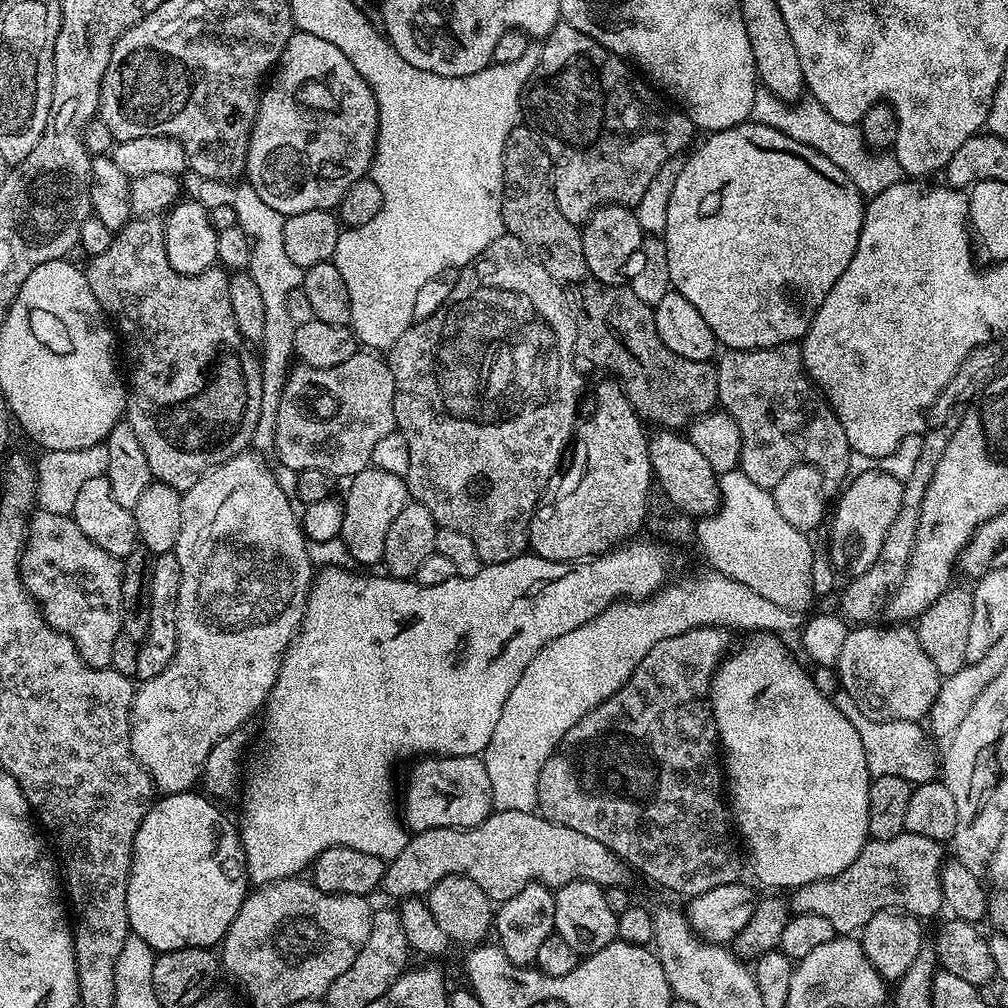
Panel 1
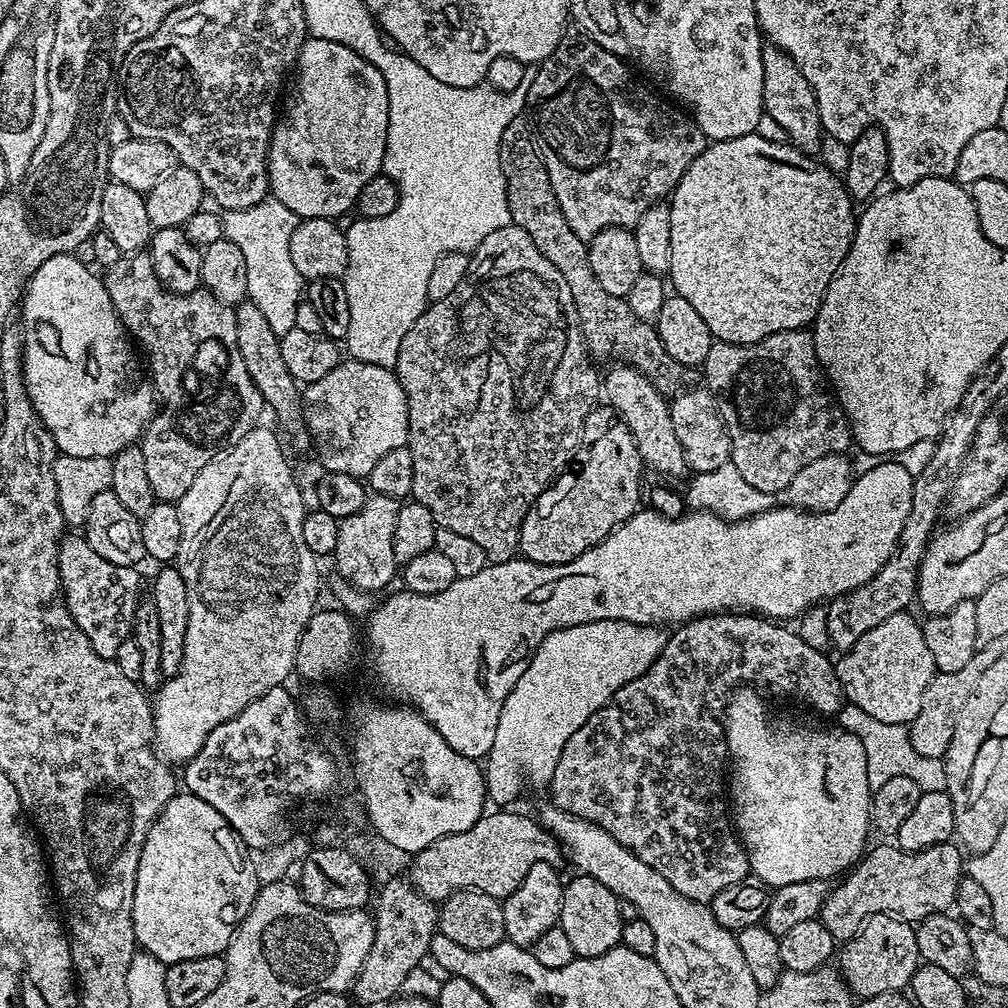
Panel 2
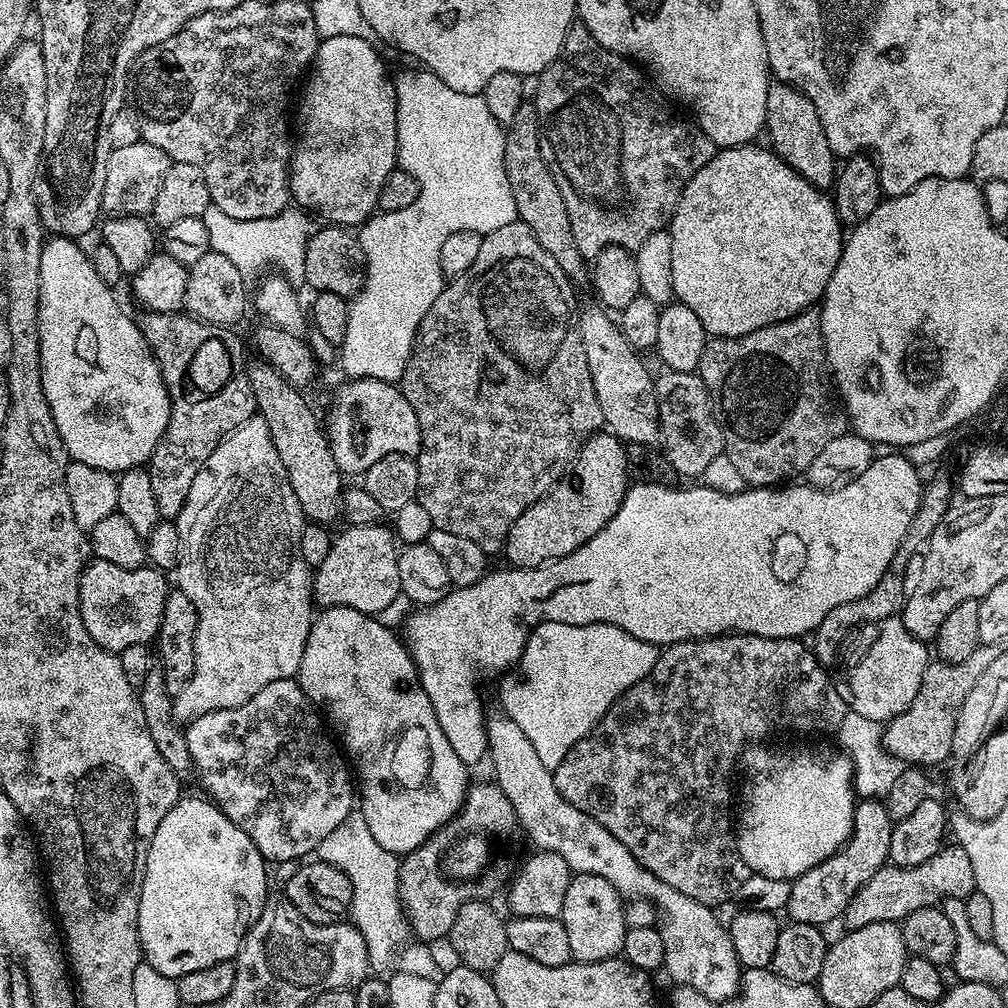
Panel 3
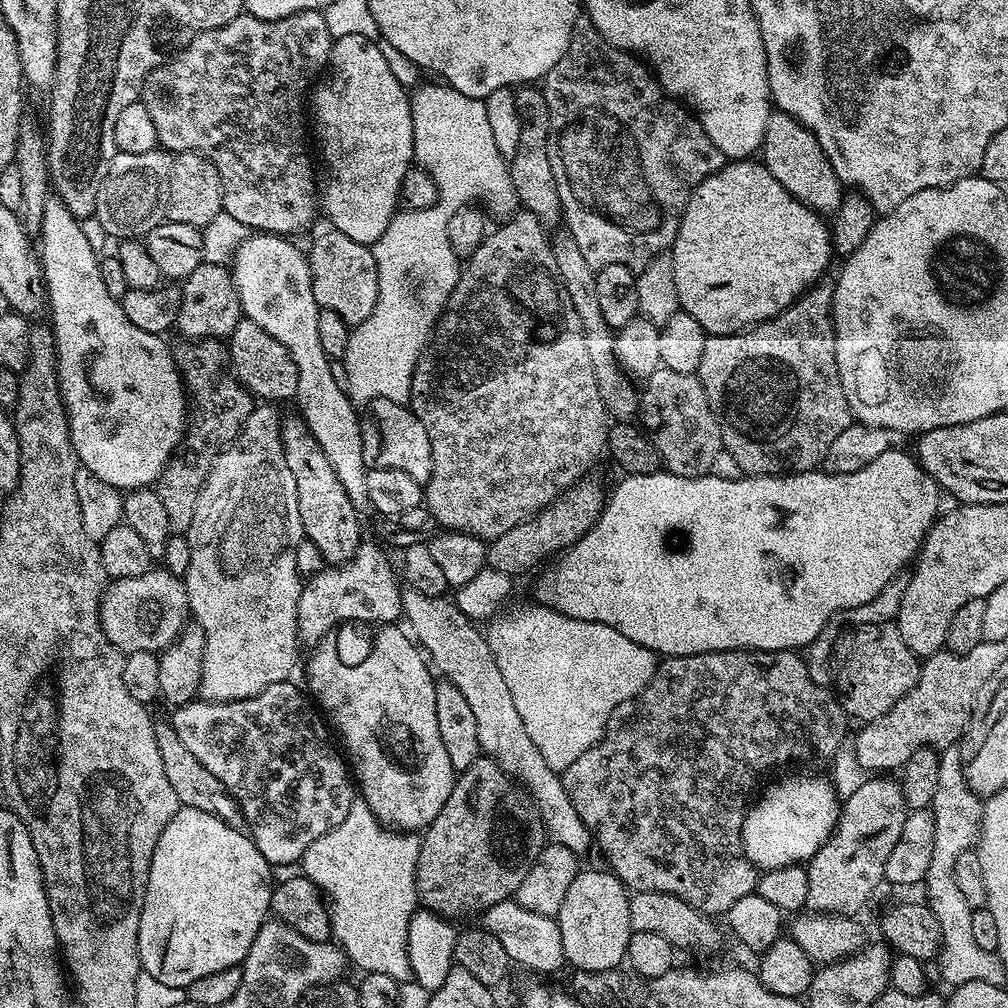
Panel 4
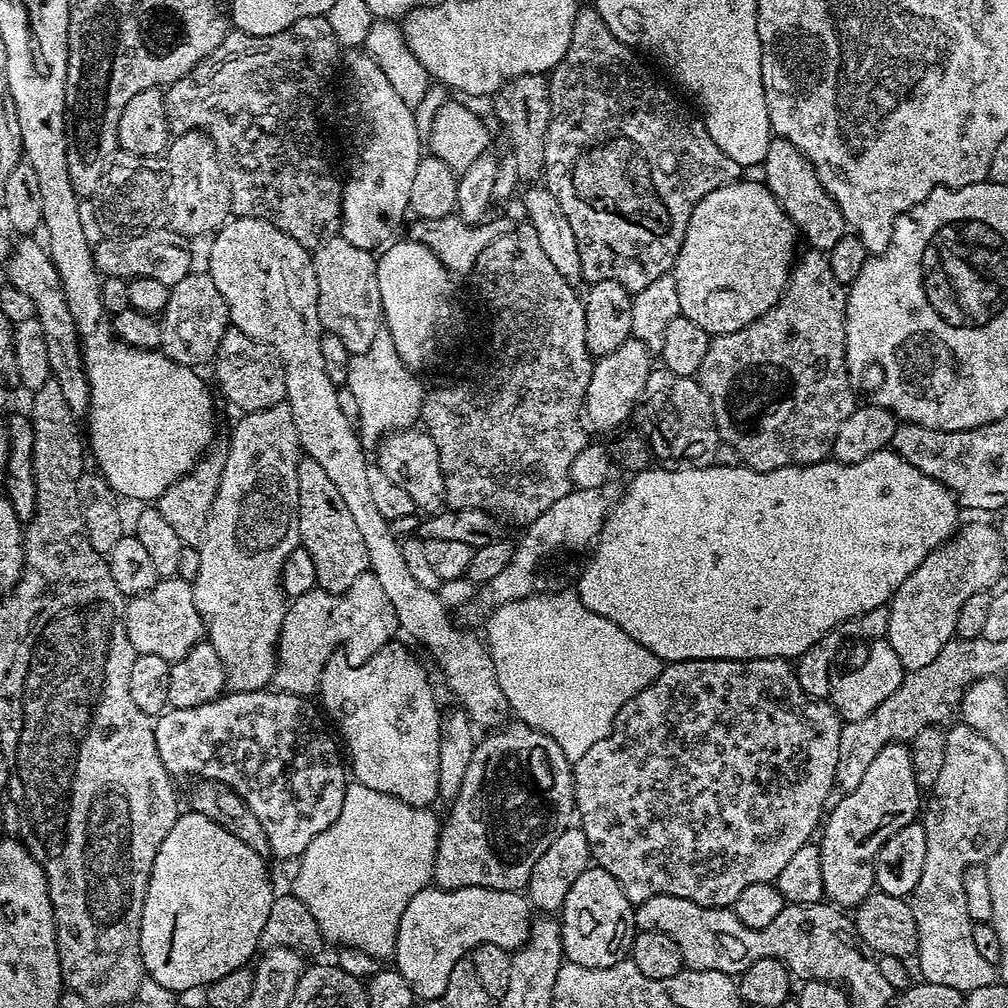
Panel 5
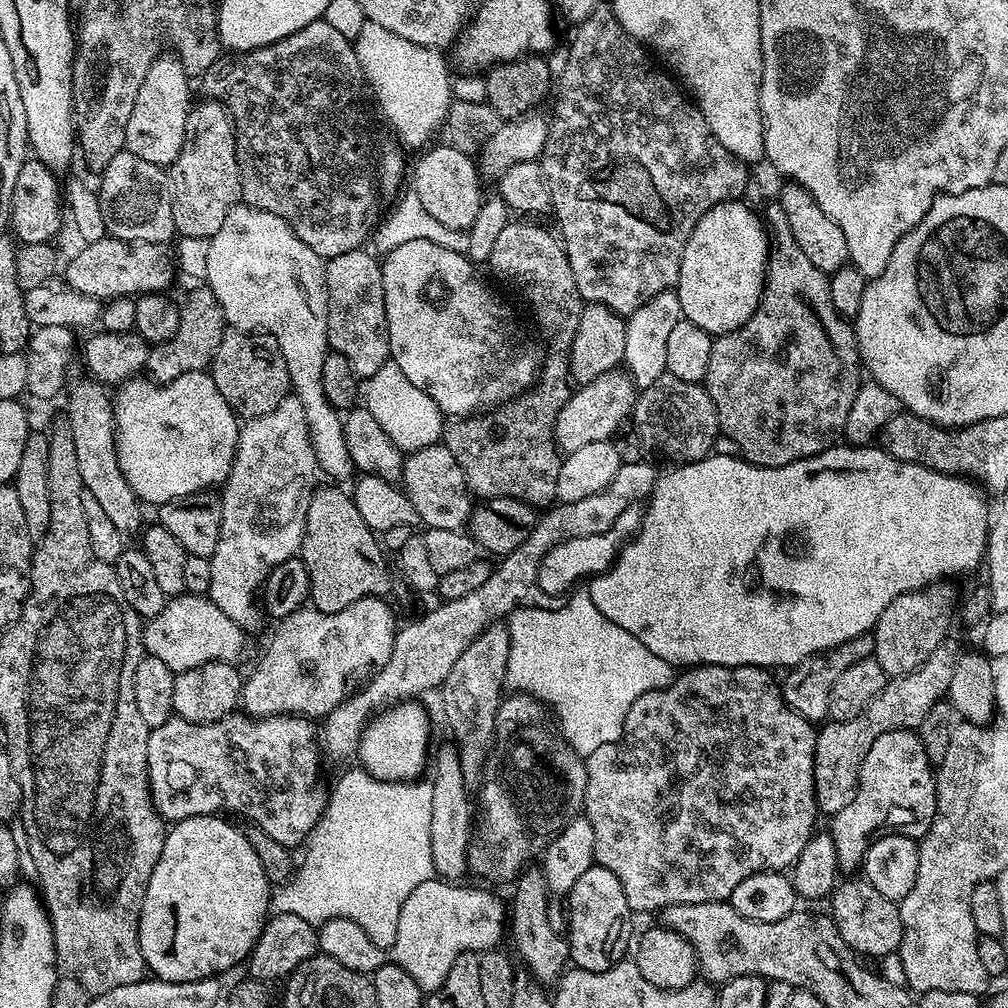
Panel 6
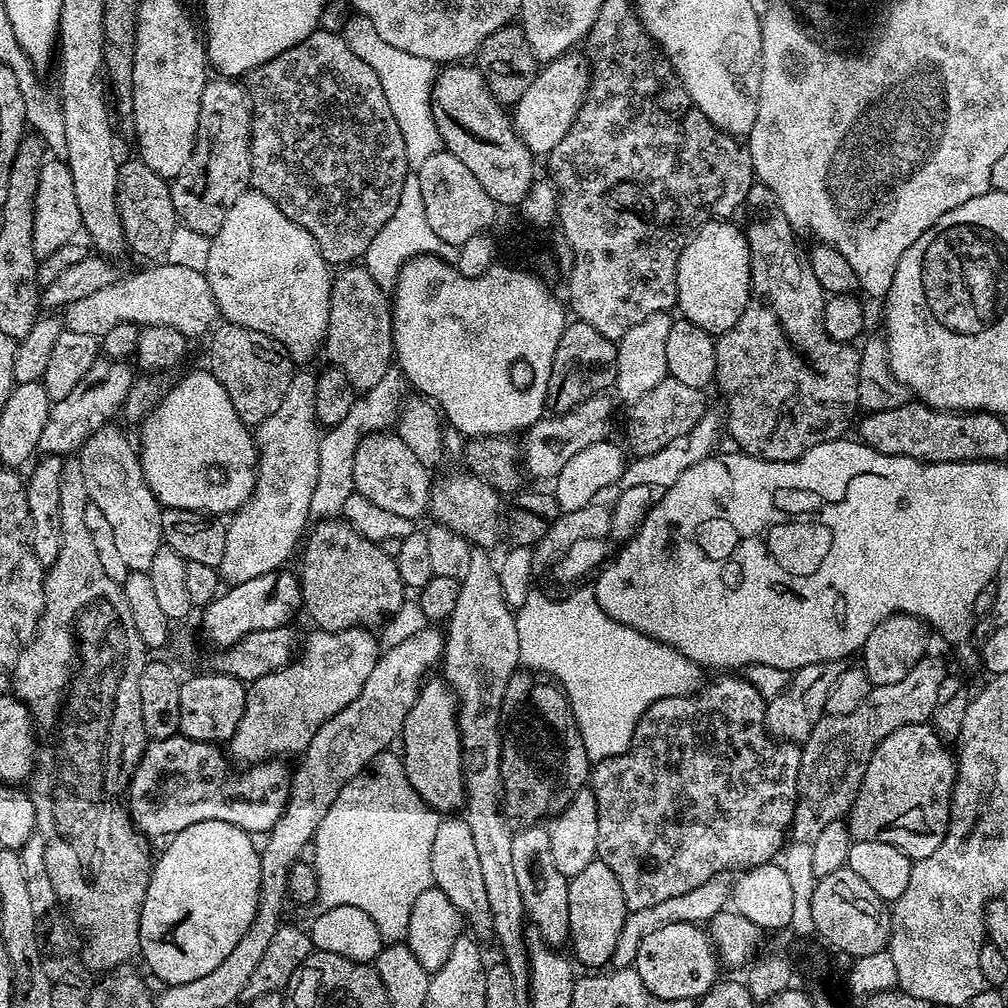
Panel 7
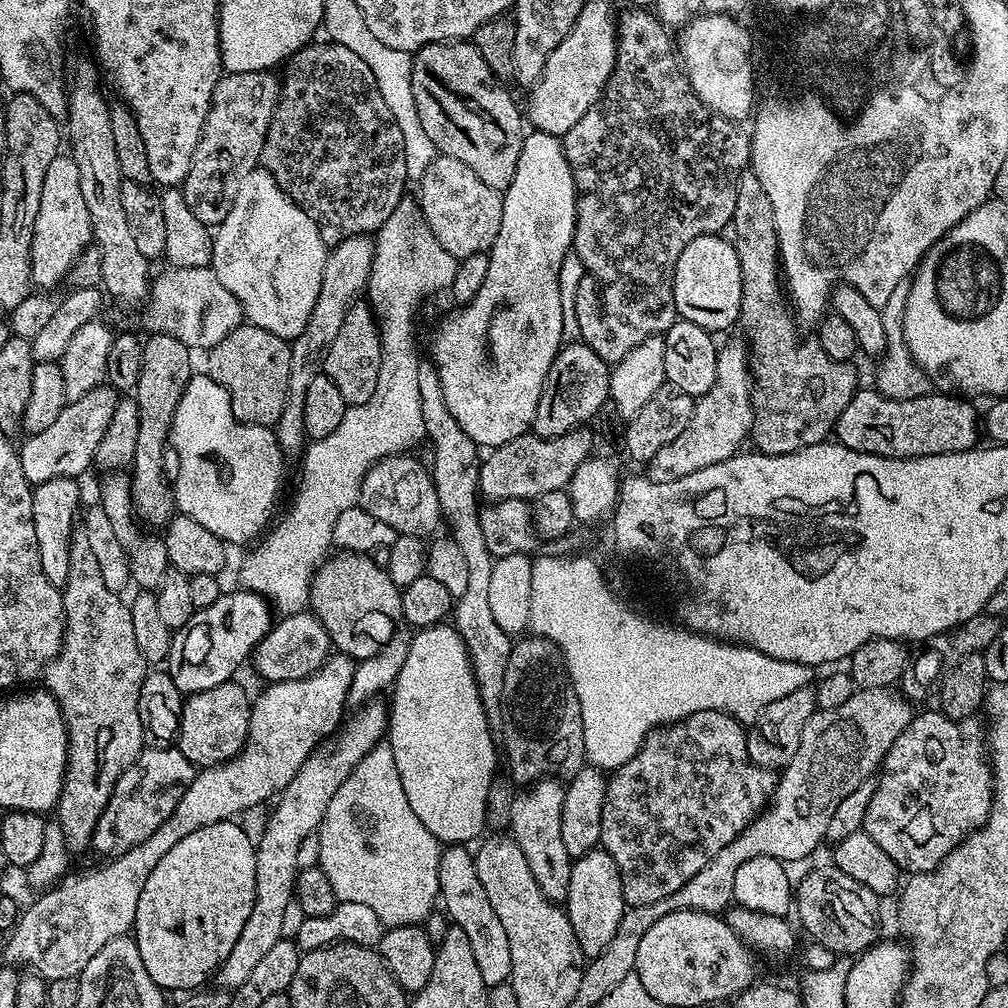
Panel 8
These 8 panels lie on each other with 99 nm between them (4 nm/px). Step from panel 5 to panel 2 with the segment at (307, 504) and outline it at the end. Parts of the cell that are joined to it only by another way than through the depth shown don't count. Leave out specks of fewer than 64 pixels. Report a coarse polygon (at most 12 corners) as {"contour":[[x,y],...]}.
{"contour":[[234,308],[238,354],[286,440],[307,449],[302,392],[266,312]]}

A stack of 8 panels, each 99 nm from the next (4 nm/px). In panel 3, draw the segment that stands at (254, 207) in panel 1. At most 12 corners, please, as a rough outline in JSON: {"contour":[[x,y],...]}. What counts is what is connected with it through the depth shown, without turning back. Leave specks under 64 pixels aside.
{"contour":[[307,211],[274,218],[203,215],[211,251],[245,274],[276,264],[305,283]]}

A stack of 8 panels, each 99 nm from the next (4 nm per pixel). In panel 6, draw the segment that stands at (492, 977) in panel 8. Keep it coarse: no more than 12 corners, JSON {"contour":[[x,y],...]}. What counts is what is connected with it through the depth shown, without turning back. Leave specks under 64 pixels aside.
{"contour":[[455,743],[430,764],[430,858],[441,880],[470,865],[474,804]]}

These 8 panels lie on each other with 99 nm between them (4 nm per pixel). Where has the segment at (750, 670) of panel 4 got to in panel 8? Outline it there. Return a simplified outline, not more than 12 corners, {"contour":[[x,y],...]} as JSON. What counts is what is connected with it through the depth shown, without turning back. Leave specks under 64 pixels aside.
{"contour":[[718,710],[608,776],[599,847],[628,908],[682,890],[777,773]]}

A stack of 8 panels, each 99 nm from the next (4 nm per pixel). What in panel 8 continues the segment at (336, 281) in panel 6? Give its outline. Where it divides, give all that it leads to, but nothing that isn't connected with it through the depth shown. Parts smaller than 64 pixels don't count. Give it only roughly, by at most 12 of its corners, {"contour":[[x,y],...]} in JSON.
{"contour":[[354,303],[324,355],[345,405],[367,402],[381,366],[378,321]]}

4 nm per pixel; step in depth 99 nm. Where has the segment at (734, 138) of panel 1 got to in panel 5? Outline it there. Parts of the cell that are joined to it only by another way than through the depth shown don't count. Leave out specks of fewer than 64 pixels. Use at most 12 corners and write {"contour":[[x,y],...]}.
{"contour":[[767,184],[694,206],[674,275],[709,337],[770,311],[798,233]]}

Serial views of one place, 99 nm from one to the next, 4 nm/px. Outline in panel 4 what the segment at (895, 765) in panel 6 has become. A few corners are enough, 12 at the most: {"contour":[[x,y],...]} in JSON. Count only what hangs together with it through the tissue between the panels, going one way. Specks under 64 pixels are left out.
{"contour":[[865,778],[807,861],[813,912],[855,917],[885,883],[909,809]]}

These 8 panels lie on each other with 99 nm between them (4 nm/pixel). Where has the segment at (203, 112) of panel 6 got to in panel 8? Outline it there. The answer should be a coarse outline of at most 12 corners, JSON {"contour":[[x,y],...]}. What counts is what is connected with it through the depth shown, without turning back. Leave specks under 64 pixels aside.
{"contour":[[229,72],[182,185],[220,225],[261,163],[282,80]]}

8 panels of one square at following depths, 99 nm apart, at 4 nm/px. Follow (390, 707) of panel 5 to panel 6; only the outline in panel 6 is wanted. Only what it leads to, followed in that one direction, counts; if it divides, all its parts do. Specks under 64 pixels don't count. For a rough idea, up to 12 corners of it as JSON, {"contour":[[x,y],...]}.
{"contour":[[415,699],[377,712],[359,767],[376,780],[423,777],[428,712]]}

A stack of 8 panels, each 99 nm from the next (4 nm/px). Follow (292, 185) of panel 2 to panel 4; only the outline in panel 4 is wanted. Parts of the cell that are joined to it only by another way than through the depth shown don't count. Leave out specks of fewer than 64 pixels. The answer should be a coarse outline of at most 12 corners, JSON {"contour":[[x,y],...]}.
{"contour":[[371,35],[310,92],[335,231],[369,246],[414,164],[412,101]]}

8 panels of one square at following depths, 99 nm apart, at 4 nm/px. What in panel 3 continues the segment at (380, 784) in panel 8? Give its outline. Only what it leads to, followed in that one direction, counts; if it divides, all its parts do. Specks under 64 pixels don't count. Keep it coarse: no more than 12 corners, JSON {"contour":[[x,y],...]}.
{"contour":[[352,811],[315,855],[350,878],[369,969],[439,981],[400,906],[401,857]]}

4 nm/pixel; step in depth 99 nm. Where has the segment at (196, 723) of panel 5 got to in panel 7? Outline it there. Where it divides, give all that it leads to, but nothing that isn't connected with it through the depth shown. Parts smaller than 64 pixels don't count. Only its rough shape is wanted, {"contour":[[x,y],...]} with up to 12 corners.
{"contour":[[179,734],[145,743],[126,793],[149,838],[194,822],[268,833],[283,759],[233,765]]}

